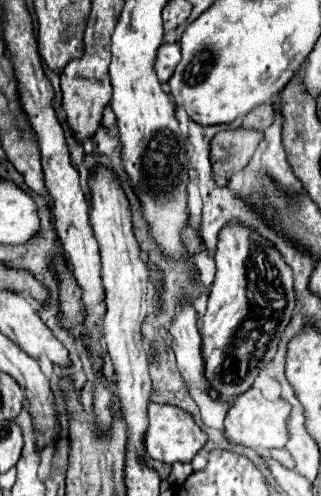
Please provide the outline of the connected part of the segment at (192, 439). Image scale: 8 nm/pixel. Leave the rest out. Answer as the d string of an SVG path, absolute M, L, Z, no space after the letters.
M149 404L149 428L145 432L145 448L153 460L161 460L167 464L173 462L191 462L193 456L205 446L207 434L195 424L193 416L177 406L169 404Z

